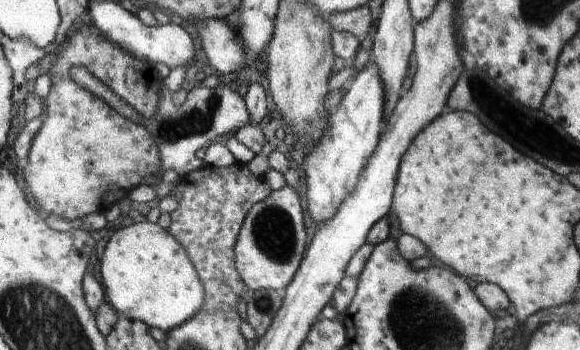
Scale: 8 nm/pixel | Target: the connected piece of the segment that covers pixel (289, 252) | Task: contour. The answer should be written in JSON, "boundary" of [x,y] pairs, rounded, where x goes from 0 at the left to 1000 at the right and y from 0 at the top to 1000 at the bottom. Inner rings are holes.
{"boundary":[[[493,526],[479,546],[467,543],[455,574],[428,603],[403,703],[403,734],[414,797],[434,831],[491,829],[510,786],[529,714],[522,583],[514,551]]]}

